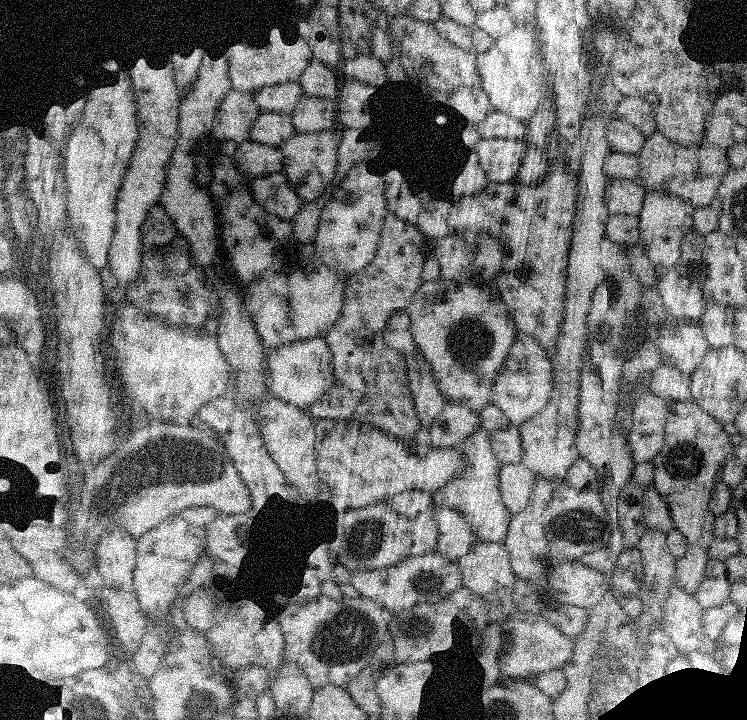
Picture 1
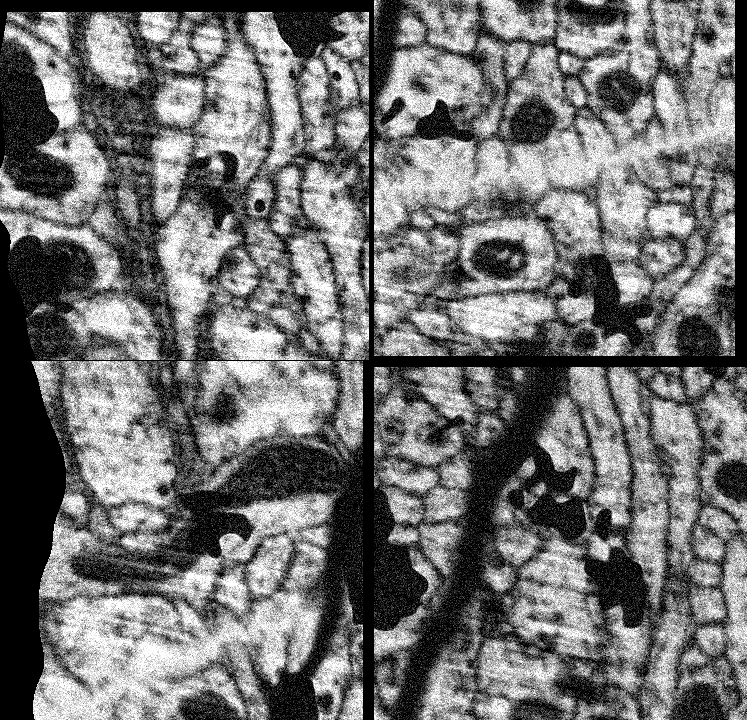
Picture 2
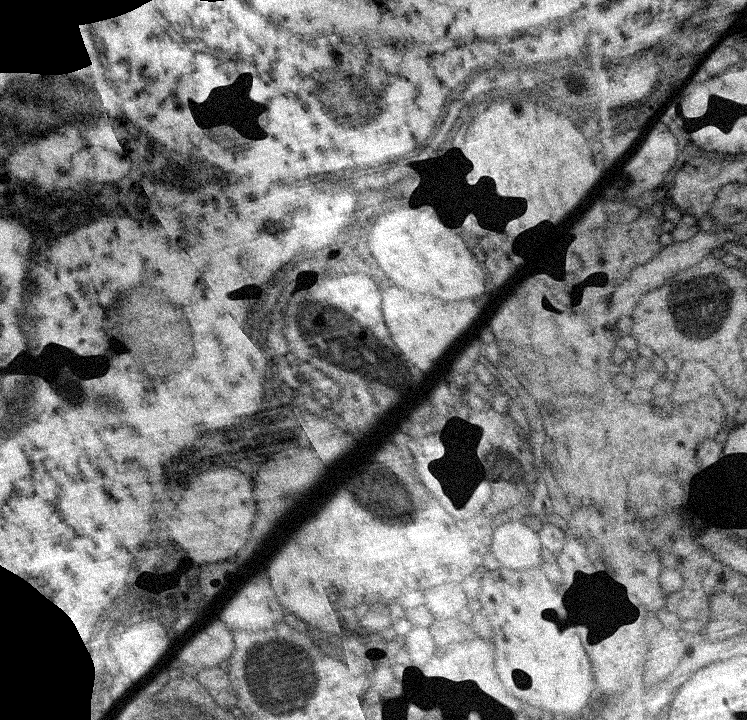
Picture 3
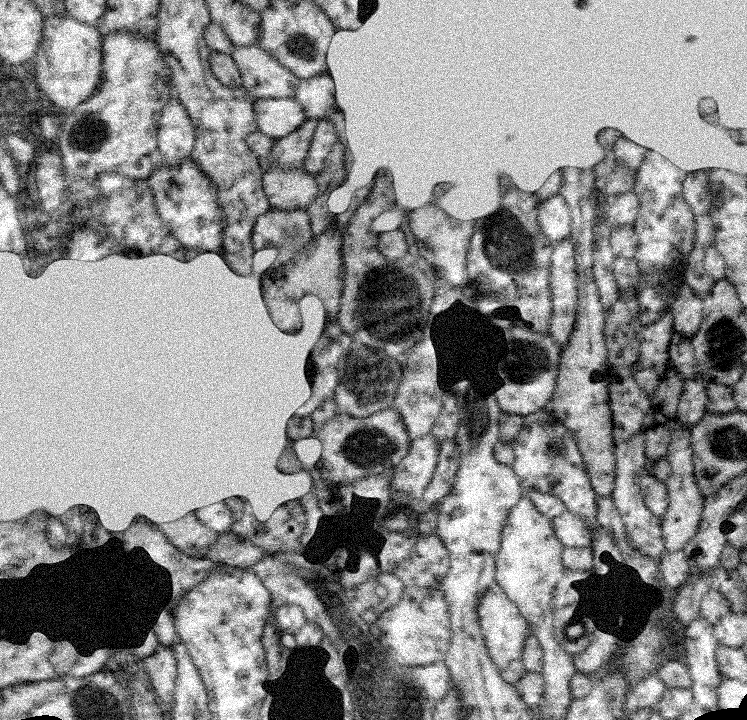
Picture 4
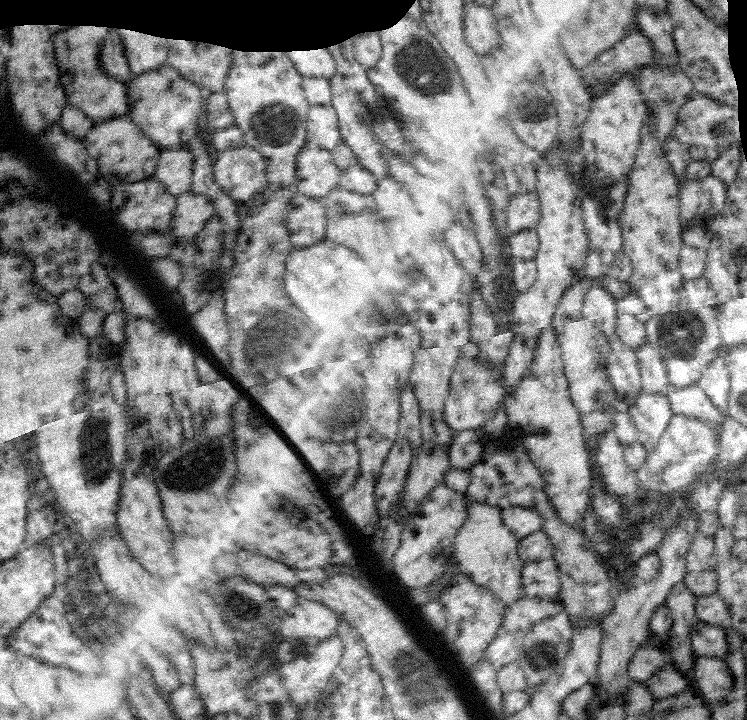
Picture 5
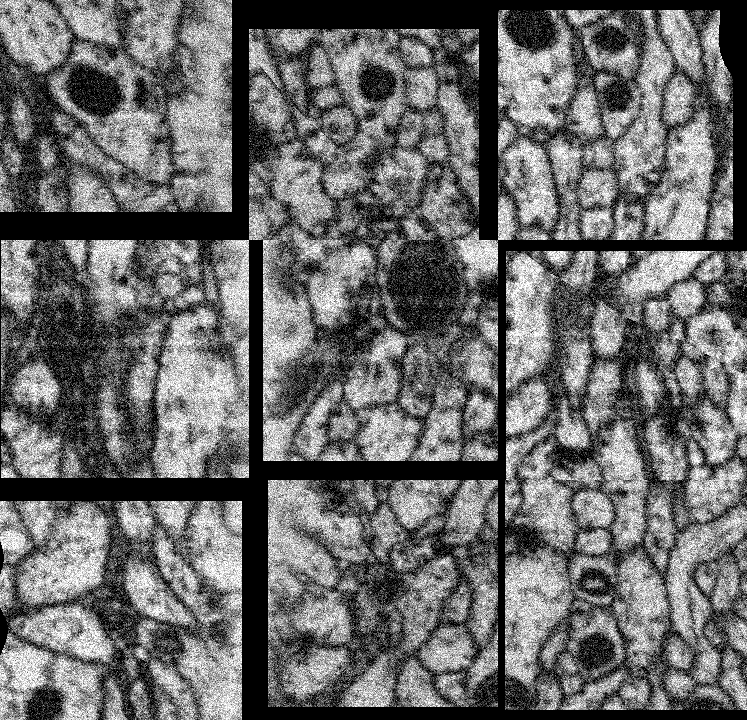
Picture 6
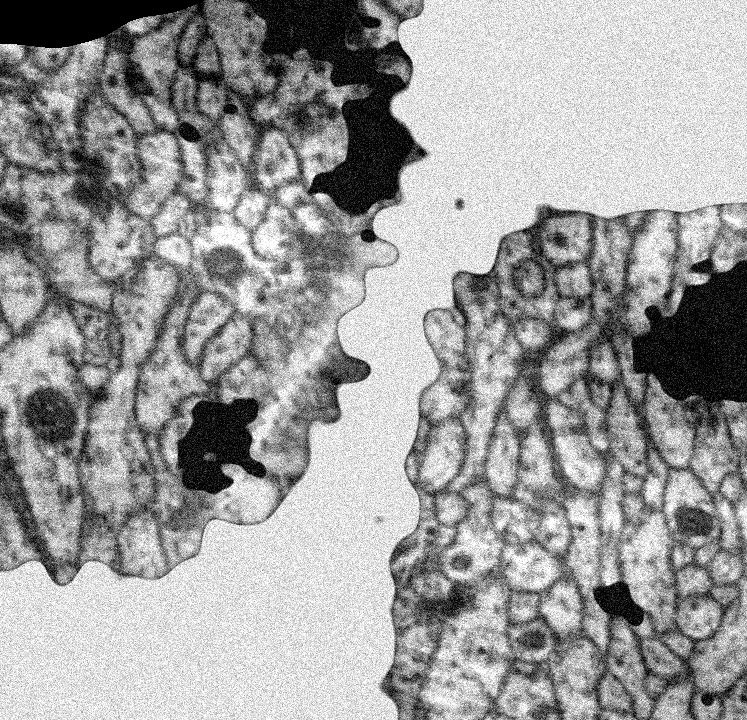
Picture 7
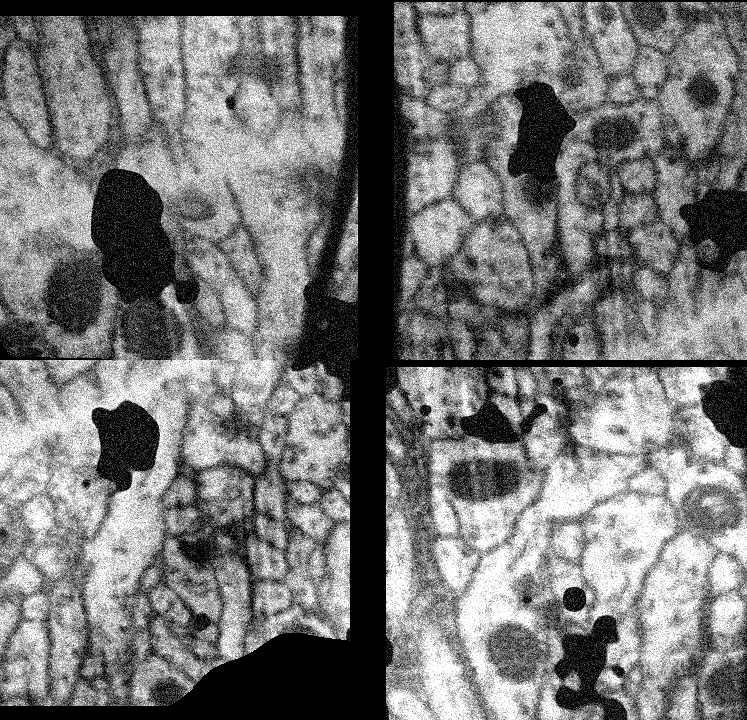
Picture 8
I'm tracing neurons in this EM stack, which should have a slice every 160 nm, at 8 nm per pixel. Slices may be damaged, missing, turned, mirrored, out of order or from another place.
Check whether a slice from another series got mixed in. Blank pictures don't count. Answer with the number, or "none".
3

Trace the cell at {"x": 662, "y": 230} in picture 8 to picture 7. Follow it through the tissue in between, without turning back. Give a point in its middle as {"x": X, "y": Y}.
{"x": 603, "y": 366}

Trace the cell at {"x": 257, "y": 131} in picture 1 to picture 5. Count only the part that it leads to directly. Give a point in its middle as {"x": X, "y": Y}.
{"x": 142, "y": 205}

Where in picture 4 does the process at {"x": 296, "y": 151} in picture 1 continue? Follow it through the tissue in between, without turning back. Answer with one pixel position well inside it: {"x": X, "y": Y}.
{"x": 326, "y": 137}

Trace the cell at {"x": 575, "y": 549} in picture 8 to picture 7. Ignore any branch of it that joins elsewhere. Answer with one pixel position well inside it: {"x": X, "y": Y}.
{"x": 55, "y": 209}

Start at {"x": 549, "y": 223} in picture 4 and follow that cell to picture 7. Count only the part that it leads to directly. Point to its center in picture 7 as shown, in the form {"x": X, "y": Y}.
{"x": 535, "y": 335}

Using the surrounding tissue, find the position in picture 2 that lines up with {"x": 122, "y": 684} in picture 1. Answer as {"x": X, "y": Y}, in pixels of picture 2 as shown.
{"x": 244, "y": 679}

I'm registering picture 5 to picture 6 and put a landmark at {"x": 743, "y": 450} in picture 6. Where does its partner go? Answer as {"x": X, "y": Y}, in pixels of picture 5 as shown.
{"x": 682, "y": 419}

